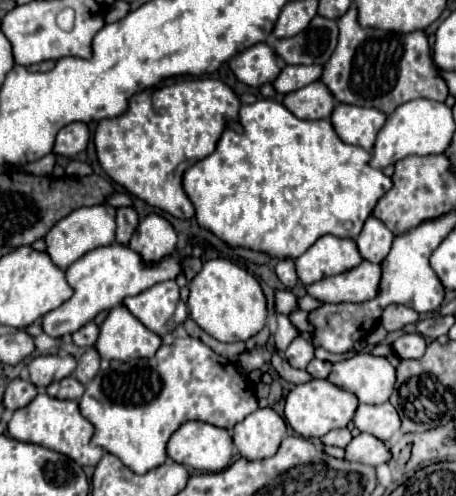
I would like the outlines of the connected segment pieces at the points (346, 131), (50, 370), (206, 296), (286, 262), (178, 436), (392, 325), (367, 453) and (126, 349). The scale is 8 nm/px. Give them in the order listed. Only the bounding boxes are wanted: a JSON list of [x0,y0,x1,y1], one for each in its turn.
[[330,104,386,152],[28,356,76,388],[190,258,266,342],[276,258,298,288],[166,422,232,472],[382,304,418,332],[344,434,390,466],[96,306,160,362]]

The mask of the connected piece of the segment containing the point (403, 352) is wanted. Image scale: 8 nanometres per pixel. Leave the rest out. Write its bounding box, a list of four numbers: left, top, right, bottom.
[390,332,426,360]

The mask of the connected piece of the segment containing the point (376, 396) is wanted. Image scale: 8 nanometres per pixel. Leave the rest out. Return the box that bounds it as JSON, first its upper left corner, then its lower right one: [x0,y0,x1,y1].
[328,352,396,404]

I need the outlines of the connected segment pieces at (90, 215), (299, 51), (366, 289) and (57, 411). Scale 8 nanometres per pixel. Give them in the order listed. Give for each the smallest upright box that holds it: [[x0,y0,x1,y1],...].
[[44,204,116,270],[274,16,338,64],[304,260,380,304],[8,392,104,466]]

